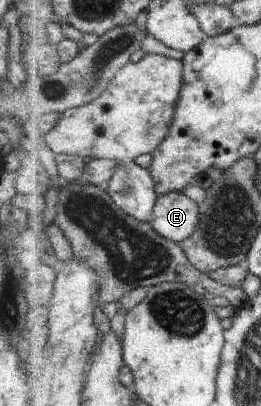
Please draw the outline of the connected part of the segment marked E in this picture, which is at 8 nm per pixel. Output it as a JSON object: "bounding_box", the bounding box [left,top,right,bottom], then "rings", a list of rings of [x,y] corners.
{"bounding_box":[152,192,200,244],"rings":[[[181,192],[158,197],[152,218],[153,229],[162,237],[182,244],[200,225],[199,204]]]}

